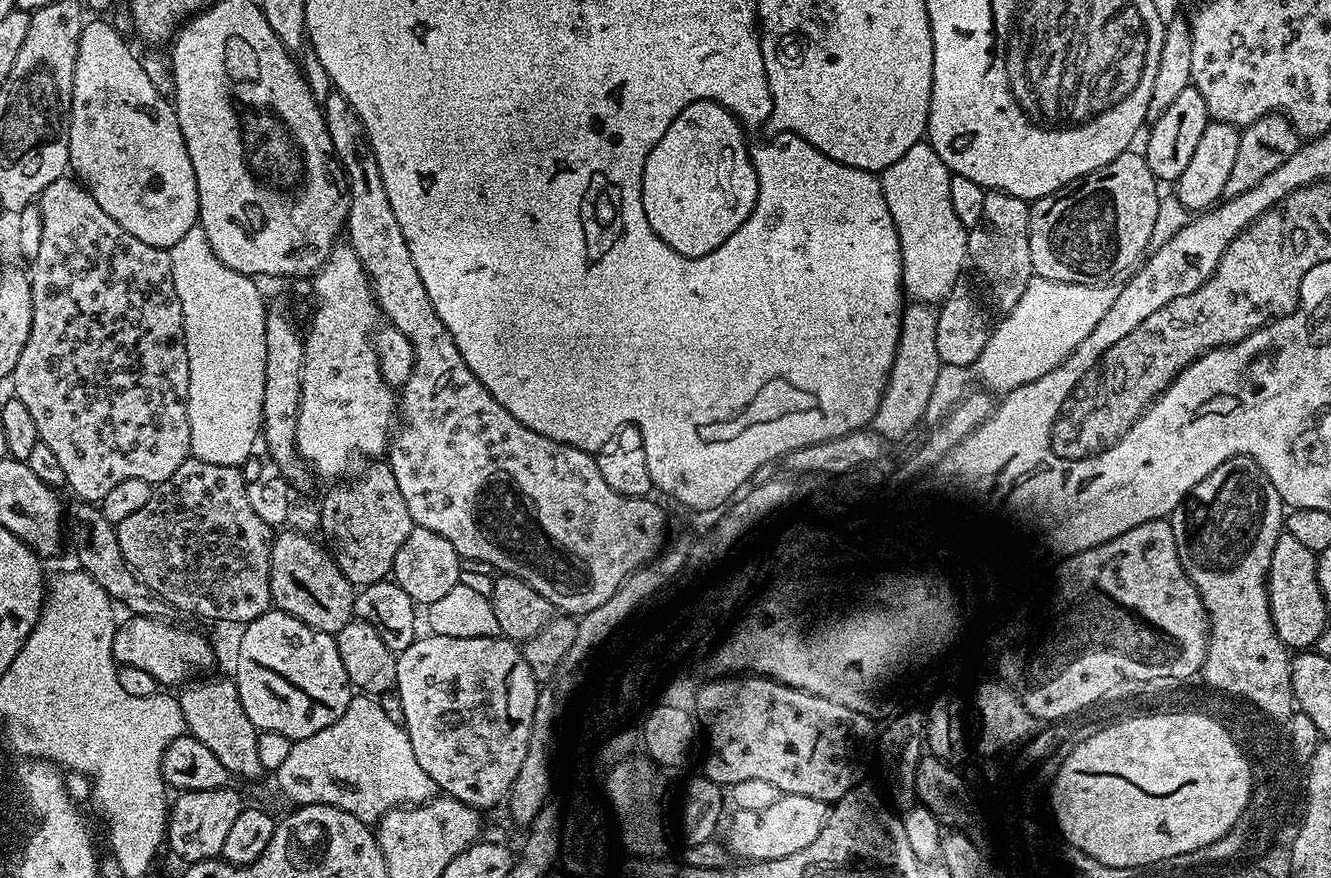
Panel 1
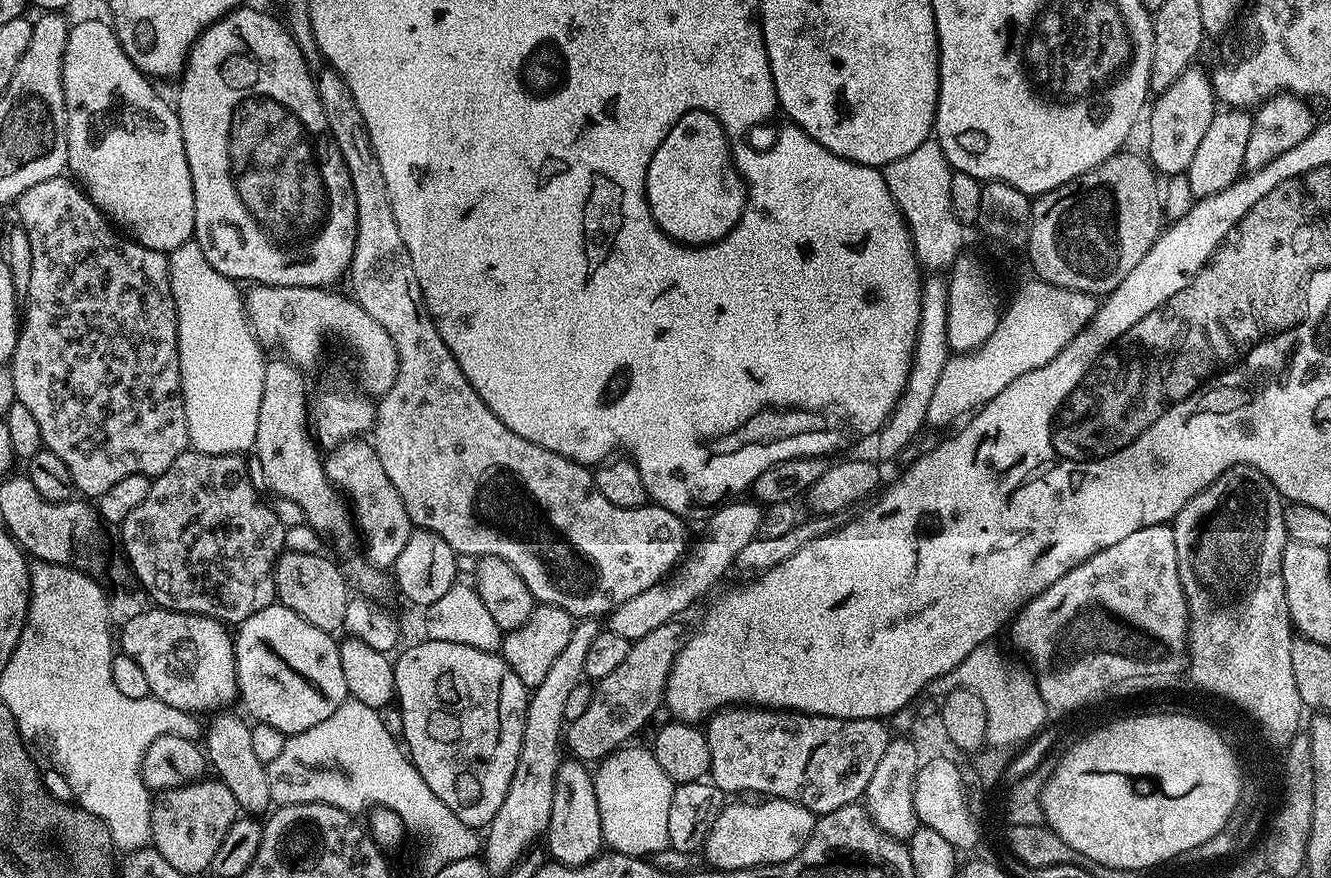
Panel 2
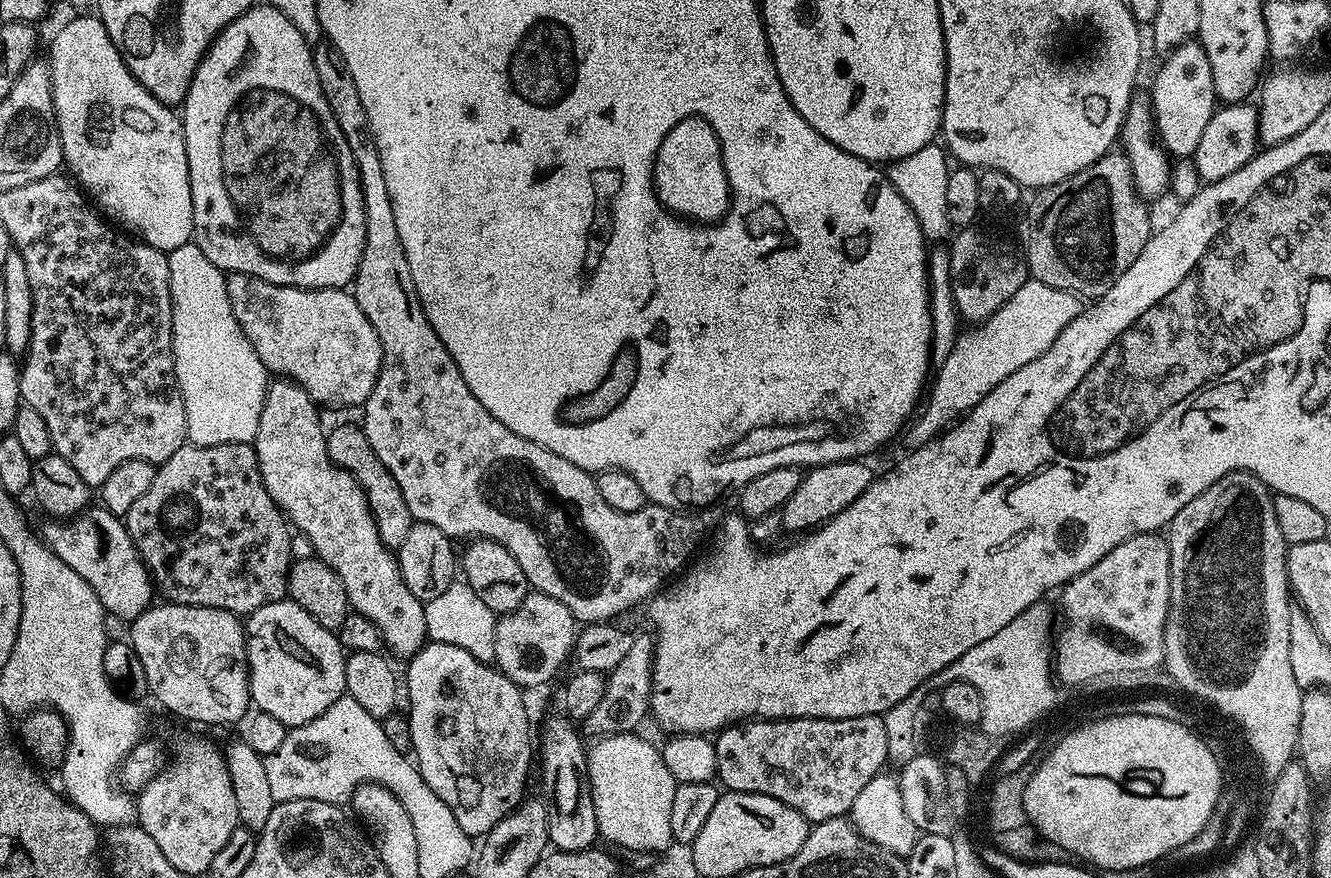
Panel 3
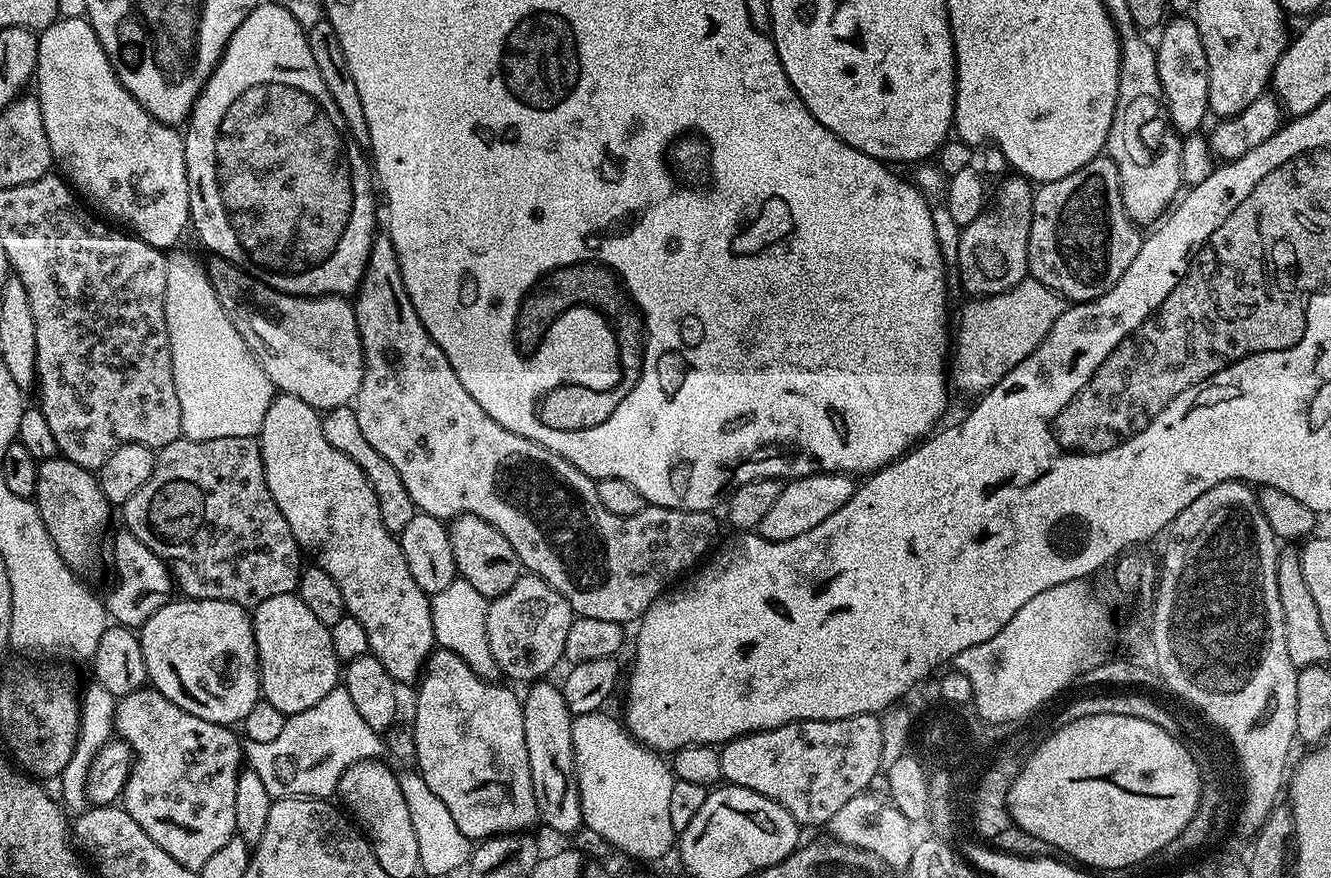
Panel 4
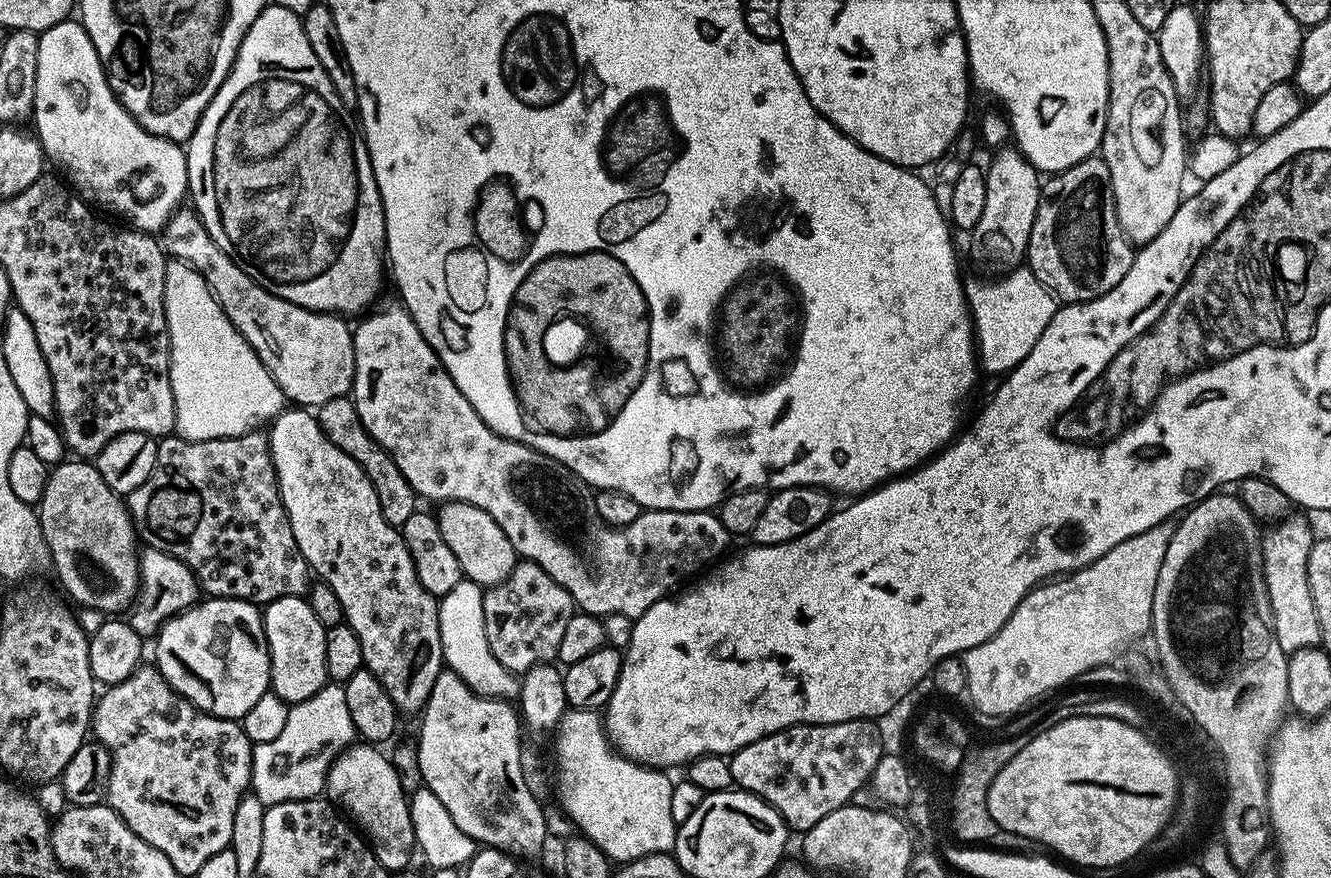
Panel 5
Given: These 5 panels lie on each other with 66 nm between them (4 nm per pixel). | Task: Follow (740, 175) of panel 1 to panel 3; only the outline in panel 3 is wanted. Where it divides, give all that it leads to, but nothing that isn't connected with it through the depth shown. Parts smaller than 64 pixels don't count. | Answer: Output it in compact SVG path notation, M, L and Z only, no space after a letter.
M701 116L677 120L662 138L656 161L652 164L652 187L669 212L692 222L716 222L728 212L732 191L722 162L718 134Z

